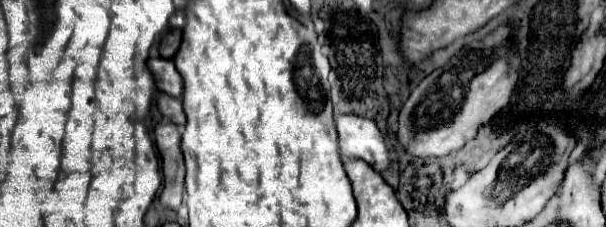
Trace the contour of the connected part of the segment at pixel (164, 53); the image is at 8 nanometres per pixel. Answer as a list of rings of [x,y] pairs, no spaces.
[[[171,29],[169,33],[165,33],[163,39],[161,39],[161,43],[159,43],[159,53],[161,53],[161,57],[173,59],[175,53],[179,51],[181,37],[183,37],[183,31],[181,31],[181,29]]]

